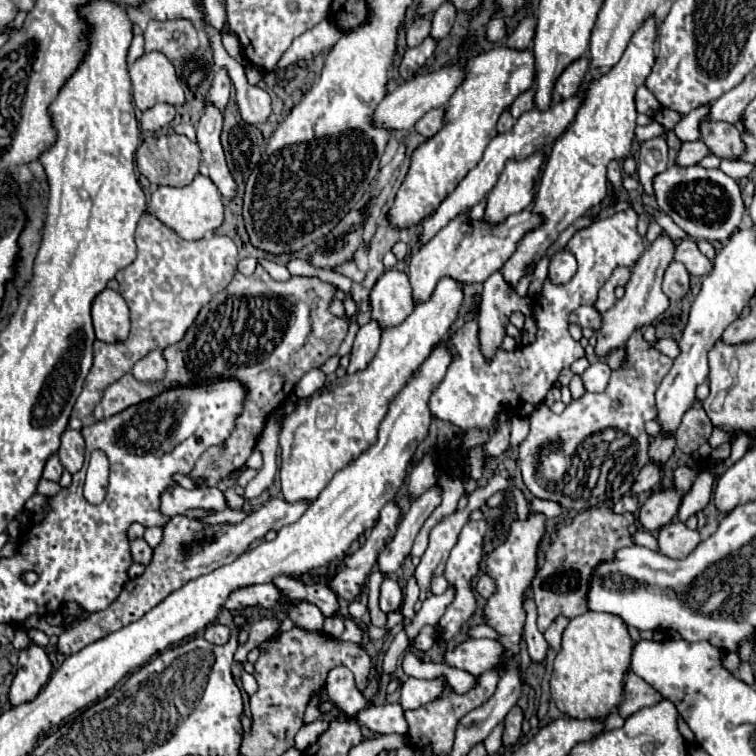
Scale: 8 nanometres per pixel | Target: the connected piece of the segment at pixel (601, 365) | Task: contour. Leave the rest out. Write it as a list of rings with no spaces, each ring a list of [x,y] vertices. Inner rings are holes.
[[[599,359],[595,361],[593,365],[589,365],[585,371],[583,371],[583,383],[585,383],[585,389],[591,391],[591,393],[601,393],[605,391],[605,387],[609,383],[609,375],[611,375],[611,369],[609,365]]]

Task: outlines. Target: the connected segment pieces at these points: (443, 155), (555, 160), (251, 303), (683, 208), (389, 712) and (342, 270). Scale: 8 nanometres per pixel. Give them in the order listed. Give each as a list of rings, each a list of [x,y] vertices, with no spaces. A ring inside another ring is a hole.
[[[495,47],[491,51],[471,57],[465,67],[465,79],[451,95],[445,107],[443,127],[437,135],[423,141],[411,155],[409,171],[395,195],[395,203],[387,219],[397,229],[411,229],[429,217],[457,187],[457,183],[481,161],[485,147],[497,135],[495,123],[519,93],[527,91],[535,81],[533,51],[513,51],[509,47]]]
[[[647,17],[643,25],[633,33],[621,59],[605,75],[589,81],[583,103],[579,105],[573,123],[555,141],[543,169],[533,211],[541,213],[545,221],[539,229],[529,231],[529,235],[521,239],[517,251],[501,267],[501,271],[505,271],[505,279],[509,279],[513,287],[527,271],[537,265],[545,249],[559,237],[563,229],[567,229],[575,219],[597,207],[607,197],[607,165],[611,159],[625,159],[631,151],[637,119],[635,91],[645,83],[647,75],[651,73],[651,67],[655,63],[655,41],[655,17]]]
[[[255,269],[253,275],[245,277],[235,273],[233,281],[225,291],[217,293],[197,315],[185,337],[169,345],[163,351],[167,371],[163,381],[143,383],[131,373],[125,373],[117,383],[111,383],[101,403],[95,407],[95,419],[107,419],[109,415],[121,413],[133,403],[141,403],[159,395],[163,389],[175,387],[177,383],[201,383],[207,377],[233,375],[247,387],[245,411],[237,419],[233,435],[217,447],[211,447],[195,465],[191,477],[205,477],[205,485],[215,485],[221,479],[237,471],[253,453],[253,447],[265,427],[265,421],[275,413],[281,403],[293,393],[299,379],[313,367],[321,367],[333,357],[347,335],[349,323],[329,313],[335,285],[319,279],[291,277],[279,283],[269,277],[265,269]]]
[[[671,165],[655,177],[653,185],[659,209],[663,209],[689,237],[723,243],[741,223],[745,211],[741,189],[735,179],[727,177],[719,169],[703,169],[699,165]]]
[[[399,703],[369,705],[361,711],[357,711],[355,721],[361,727],[367,727],[369,731],[379,733],[379,735],[391,735],[391,733],[403,735],[407,731],[407,723],[405,723],[405,717],[403,717],[403,707]]]
[[[354,262],[342,264],[332,270],[349,277],[354,283],[360,283],[366,275],[365,272],[358,269]]]

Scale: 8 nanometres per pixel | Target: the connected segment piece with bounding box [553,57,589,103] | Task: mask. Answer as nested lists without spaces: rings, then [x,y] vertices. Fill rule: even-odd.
[[[581,57],[577,61],[573,61],[563,73],[561,77],[557,79],[555,83],[555,89],[553,89],[553,103],[559,103],[559,101],[565,101],[573,95],[577,95],[583,87],[583,81],[585,81],[585,73],[589,71],[589,59],[587,57]]]

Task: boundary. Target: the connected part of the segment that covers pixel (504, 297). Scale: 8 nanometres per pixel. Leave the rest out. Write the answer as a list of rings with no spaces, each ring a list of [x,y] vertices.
[[[501,271],[491,273],[483,283],[483,297],[477,313],[481,351],[485,351],[485,355],[493,355],[493,351],[501,347],[505,327],[513,311],[524,311],[526,317],[532,316],[531,300],[520,298],[515,289],[503,279]]]

